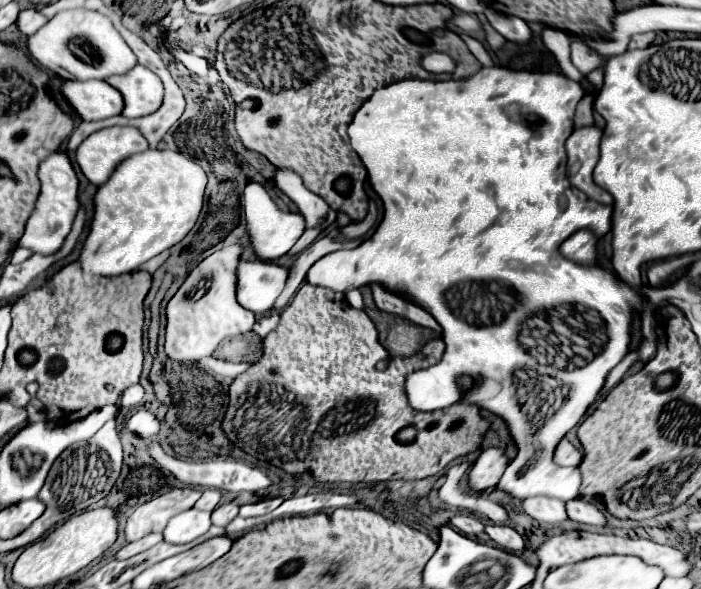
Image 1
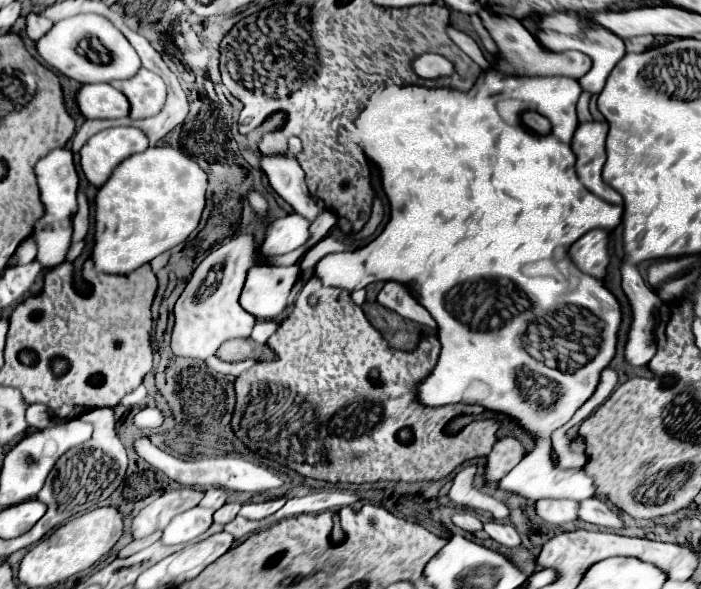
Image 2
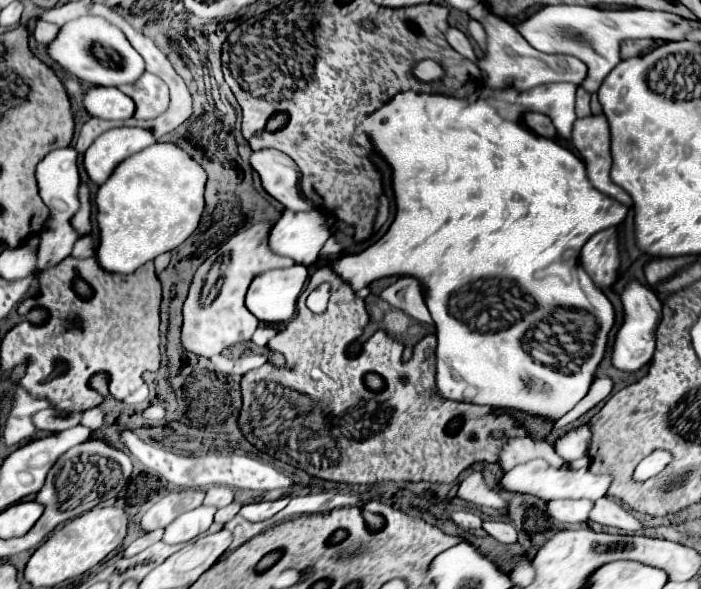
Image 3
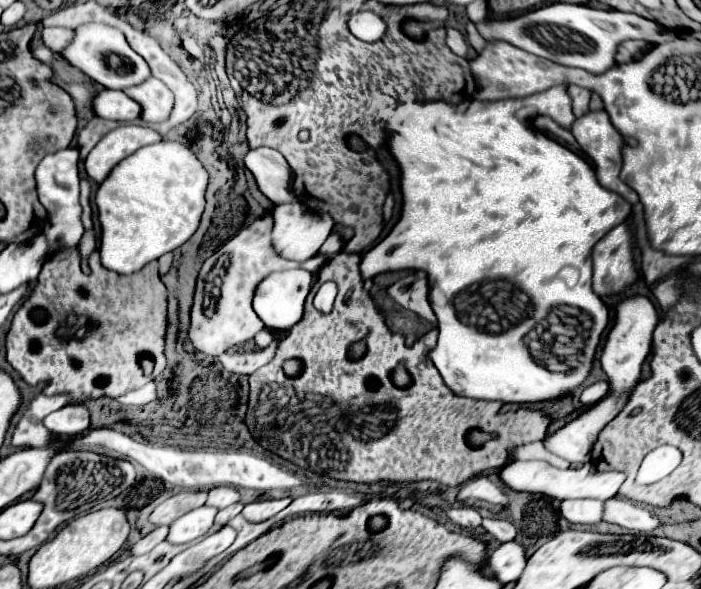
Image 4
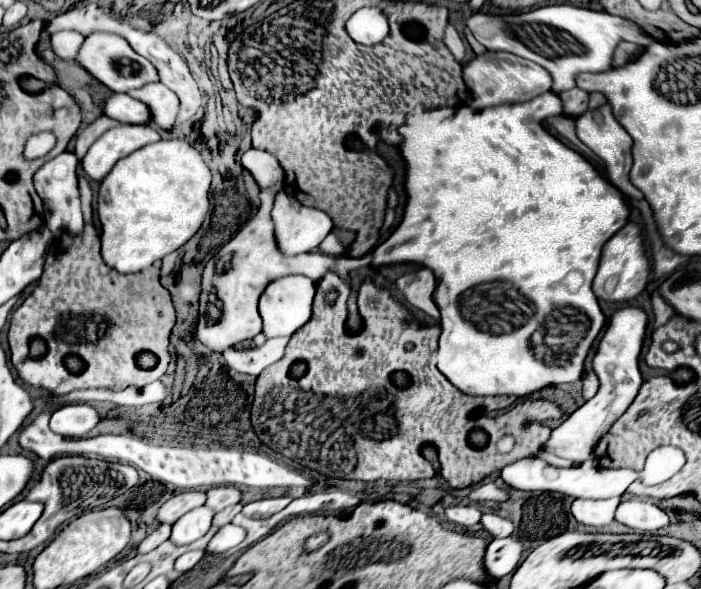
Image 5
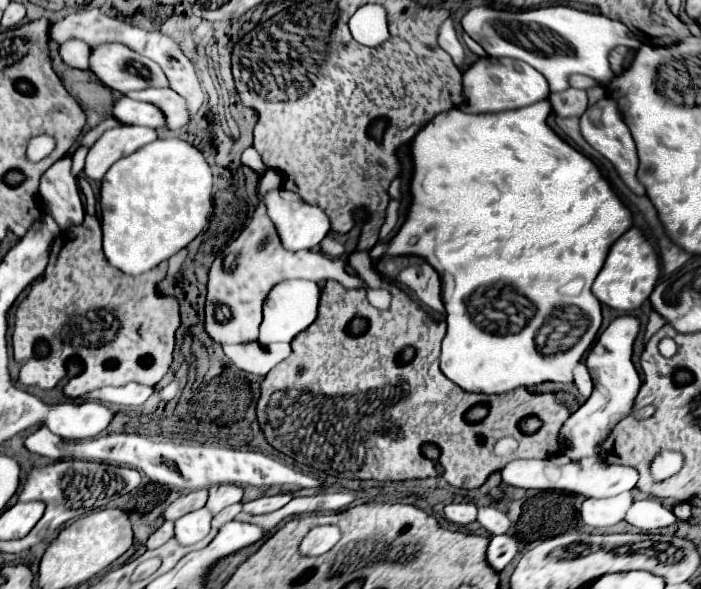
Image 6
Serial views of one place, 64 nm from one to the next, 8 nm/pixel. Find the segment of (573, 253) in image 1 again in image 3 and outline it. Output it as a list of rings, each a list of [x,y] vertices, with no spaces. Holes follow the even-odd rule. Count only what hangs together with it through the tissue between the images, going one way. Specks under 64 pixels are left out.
[[[608,228],[594,234],[580,252],[580,264],[600,290],[610,288],[618,280],[622,266],[618,228]]]

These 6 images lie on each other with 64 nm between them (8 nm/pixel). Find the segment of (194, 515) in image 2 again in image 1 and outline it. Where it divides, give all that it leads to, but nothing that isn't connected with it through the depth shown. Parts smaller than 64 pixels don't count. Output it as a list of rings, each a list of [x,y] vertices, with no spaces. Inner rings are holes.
[[[190,508],[186,512],[180,512],[168,522],[164,530],[164,540],[170,544],[188,544],[198,536],[206,534],[210,526],[212,526],[210,512]]]

